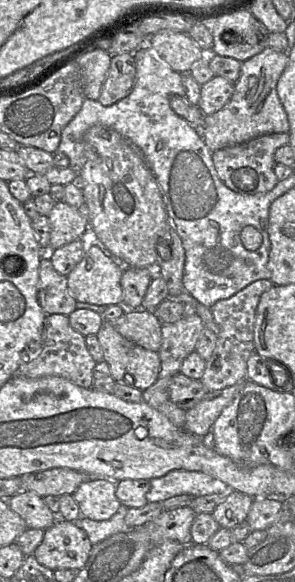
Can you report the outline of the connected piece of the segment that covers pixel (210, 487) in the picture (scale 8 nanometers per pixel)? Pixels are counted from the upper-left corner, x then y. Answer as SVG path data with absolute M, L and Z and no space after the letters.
M172 470L163 477L150 481L151 488L146 494L149 503L163 502L178 495L201 497L210 494L224 494L231 490L220 479L198 471Z

